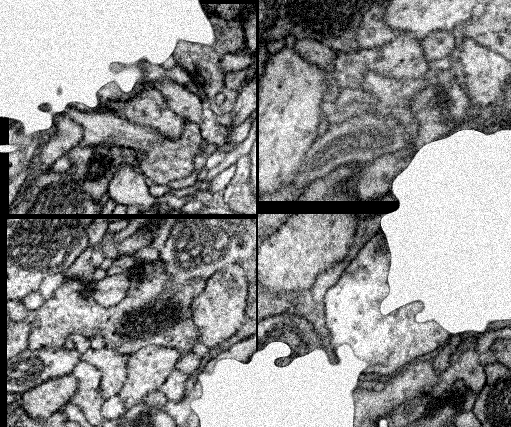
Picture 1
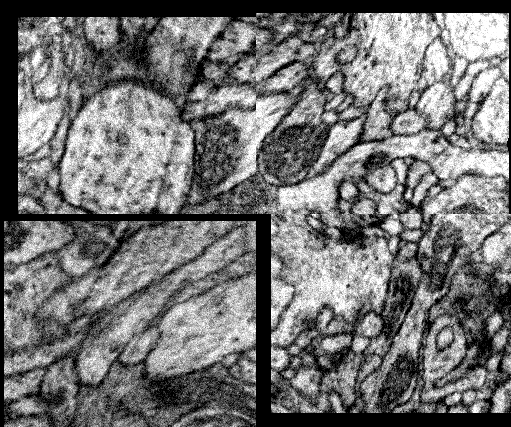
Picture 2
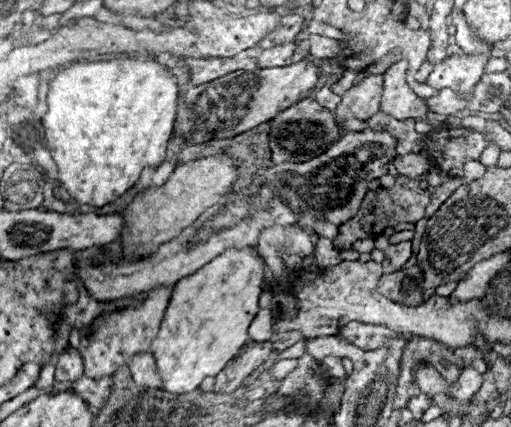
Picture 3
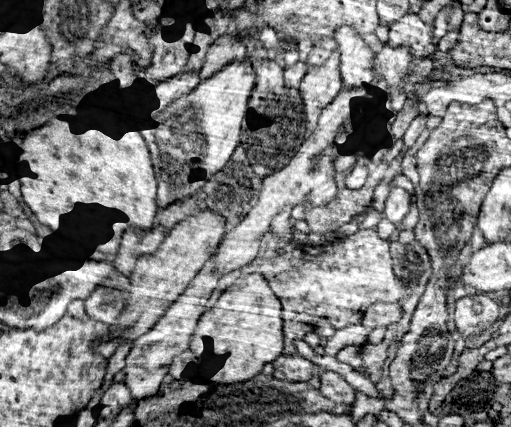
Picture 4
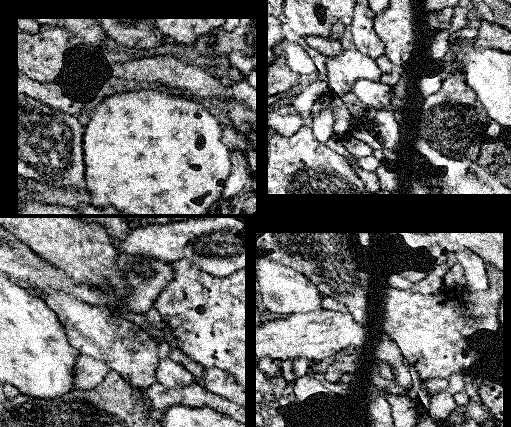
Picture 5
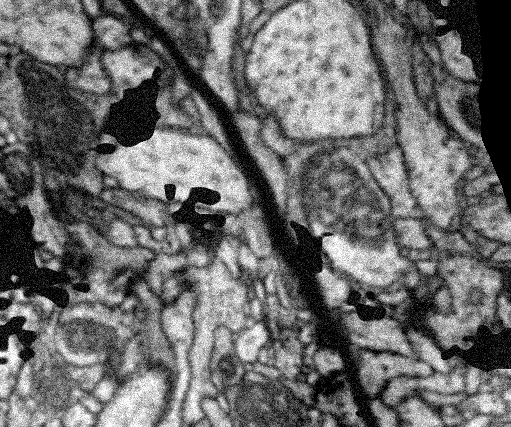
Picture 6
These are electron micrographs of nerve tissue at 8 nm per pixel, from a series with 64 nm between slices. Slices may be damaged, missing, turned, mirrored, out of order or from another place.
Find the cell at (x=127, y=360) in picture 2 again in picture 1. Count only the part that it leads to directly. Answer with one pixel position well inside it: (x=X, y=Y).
(x=308, y=49)

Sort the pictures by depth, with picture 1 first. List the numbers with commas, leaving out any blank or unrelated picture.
1, 6, 3, 5, 4, 2

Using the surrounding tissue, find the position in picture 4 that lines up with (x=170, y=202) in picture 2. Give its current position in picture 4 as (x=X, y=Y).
(x=138, y=222)

